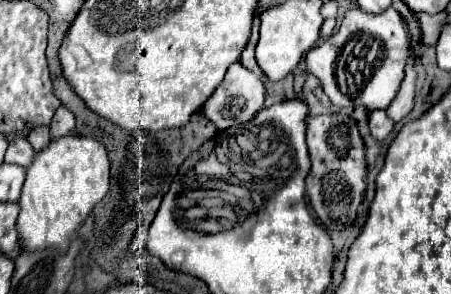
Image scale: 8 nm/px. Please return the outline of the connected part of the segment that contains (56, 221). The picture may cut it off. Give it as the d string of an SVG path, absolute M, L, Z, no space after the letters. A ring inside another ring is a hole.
M66 135L52 141L46 149L36 153L28 167L26 181L20 195L18 235L24 251L38 251L56 247L64 253L72 235L84 223L88 213L102 201L110 185L110 161L106 147L90 137Z

